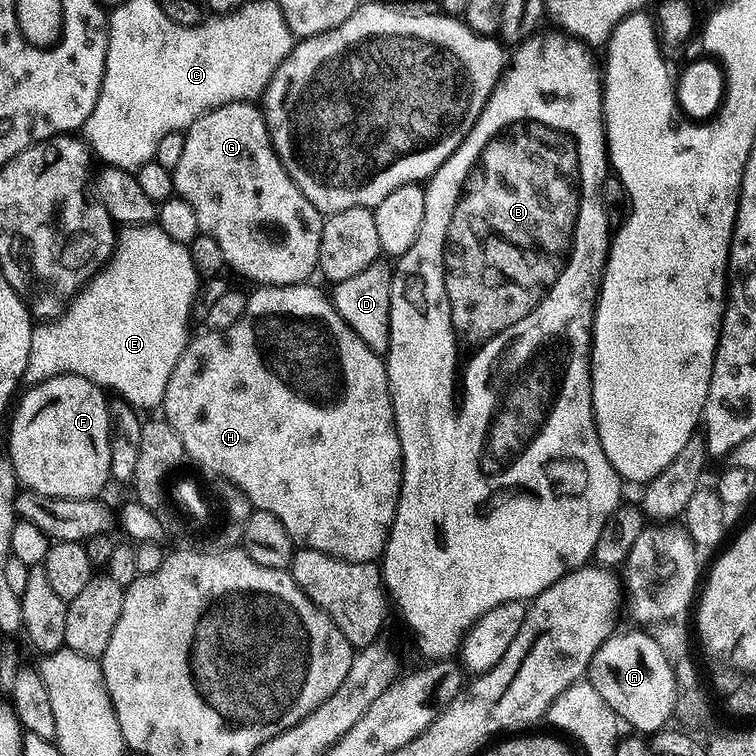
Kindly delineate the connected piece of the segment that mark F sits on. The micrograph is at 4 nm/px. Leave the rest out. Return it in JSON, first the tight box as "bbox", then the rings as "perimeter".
{"bbox":[7,376,112,500],"perimeter":[[[55,376],[49,380],[43,380],[41,384],[33,384],[27,389],[28,393],[24,397],[19,397],[14,411],[11,413],[12,425],[8,428],[8,453],[7,459],[16,472],[16,479],[27,491],[37,496],[57,496],[58,498],[78,498],[79,500],[90,500],[101,495],[107,484],[110,484],[112,471],[110,470],[110,454],[112,453],[112,438],[110,435],[110,425],[108,423],[108,400],[105,389],[99,388],[94,382],[90,382],[81,376]]]}

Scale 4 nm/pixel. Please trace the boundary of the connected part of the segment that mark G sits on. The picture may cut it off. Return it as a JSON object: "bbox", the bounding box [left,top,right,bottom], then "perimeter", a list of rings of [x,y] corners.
{"bbox":[172,100,325,285],"perimeter":[[[246,100],[230,102],[195,120],[184,132],[182,159],[173,171],[172,181],[176,187],[175,195],[194,210],[201,233],[218,242],[225,265],[238,275],[253,280],[253,285],[302,284],[311,277],[308,276],[311,272],[317,271],[325,217],[310,203],[306,194],[298,190],[282,166],[278,154],[272,149],[264,113],[255,103]]]}

